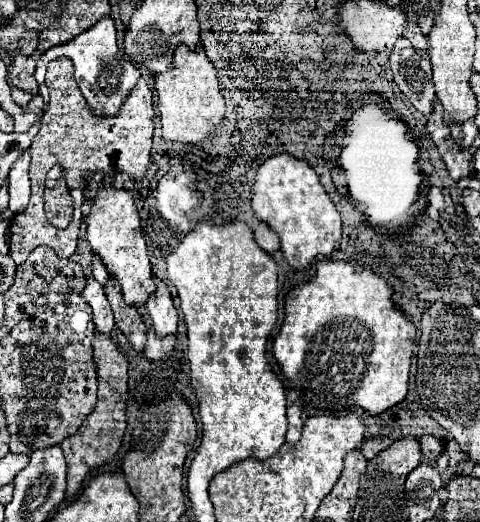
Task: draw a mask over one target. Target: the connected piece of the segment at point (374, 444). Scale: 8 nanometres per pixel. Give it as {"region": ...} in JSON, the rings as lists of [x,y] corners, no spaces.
{"region":[[[369,438],[369,440],[365,440],[363,442],[363,446],[361,446],[361,452],[363,452],[363,456],[367,458],[367,460],[371,460],[379,450],[383,450],[383,448],[387,448],[387,440],[383,440],[383,438]]]}

